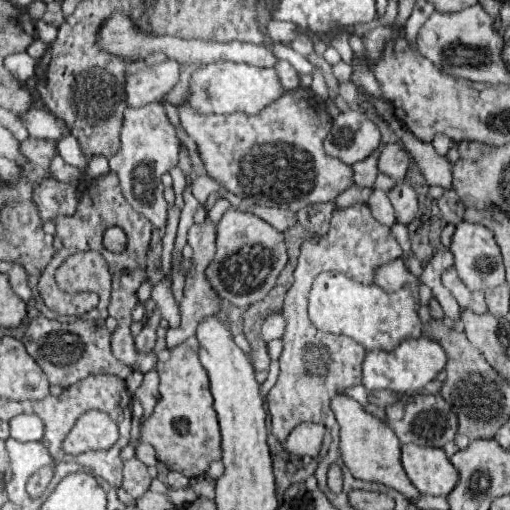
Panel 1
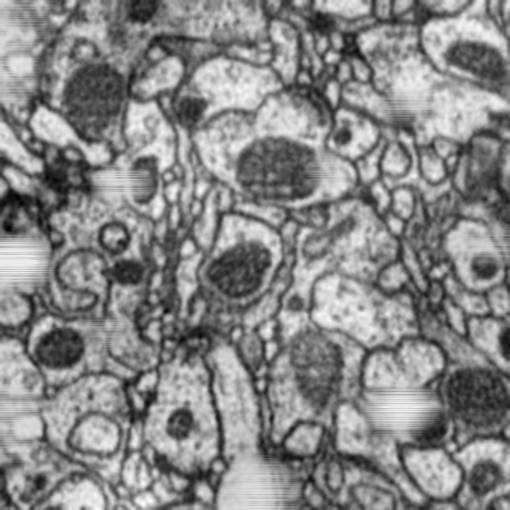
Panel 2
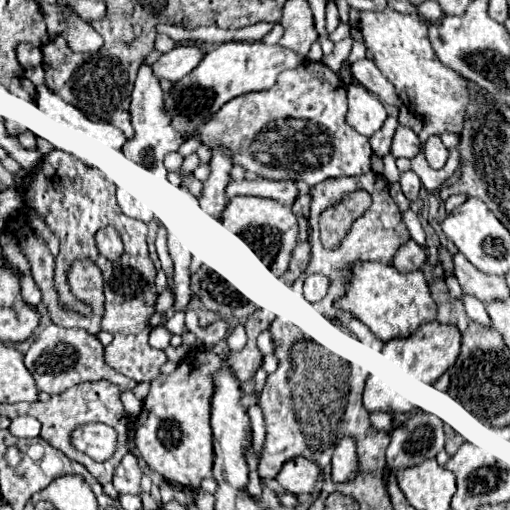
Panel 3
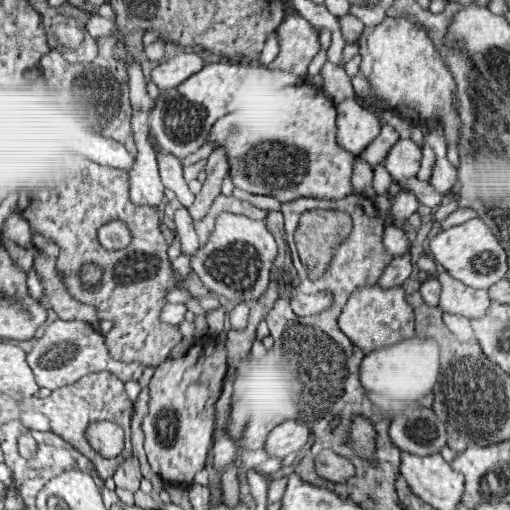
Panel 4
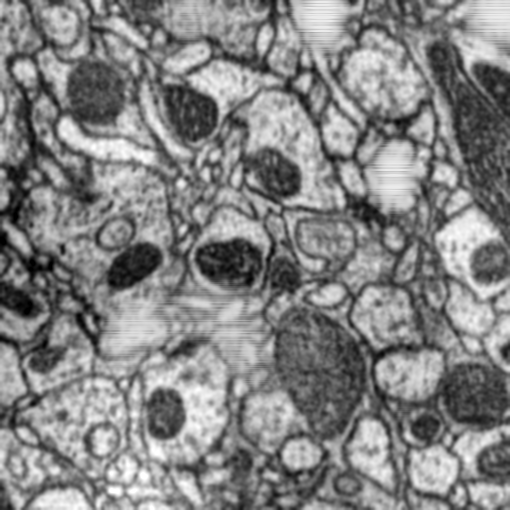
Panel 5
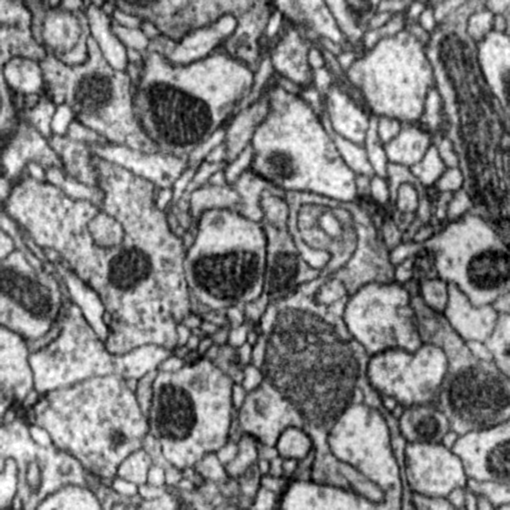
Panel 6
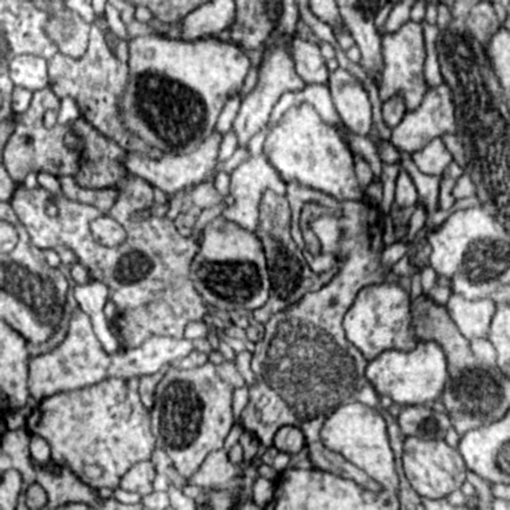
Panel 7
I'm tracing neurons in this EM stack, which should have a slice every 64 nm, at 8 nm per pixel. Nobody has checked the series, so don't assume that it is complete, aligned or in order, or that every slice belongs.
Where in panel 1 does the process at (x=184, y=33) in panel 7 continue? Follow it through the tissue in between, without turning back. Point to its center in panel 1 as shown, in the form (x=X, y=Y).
(x=153, y=84)

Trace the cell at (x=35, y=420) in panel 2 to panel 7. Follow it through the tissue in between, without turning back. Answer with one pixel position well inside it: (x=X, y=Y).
(x=39, y=449)

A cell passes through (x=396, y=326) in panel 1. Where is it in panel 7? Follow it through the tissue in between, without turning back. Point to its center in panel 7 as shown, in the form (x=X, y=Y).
(x=380, y=319)

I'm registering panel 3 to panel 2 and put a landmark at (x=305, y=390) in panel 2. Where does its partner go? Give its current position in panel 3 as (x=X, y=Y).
(x=305, y=419)

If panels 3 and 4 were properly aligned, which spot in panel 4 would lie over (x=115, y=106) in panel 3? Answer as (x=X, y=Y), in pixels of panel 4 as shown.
(x=112, y=119)

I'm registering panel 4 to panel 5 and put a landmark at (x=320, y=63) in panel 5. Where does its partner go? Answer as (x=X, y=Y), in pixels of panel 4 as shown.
(x=338, y=61)

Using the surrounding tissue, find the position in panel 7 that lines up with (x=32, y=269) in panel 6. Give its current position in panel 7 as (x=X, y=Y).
(x=33, y=265)

